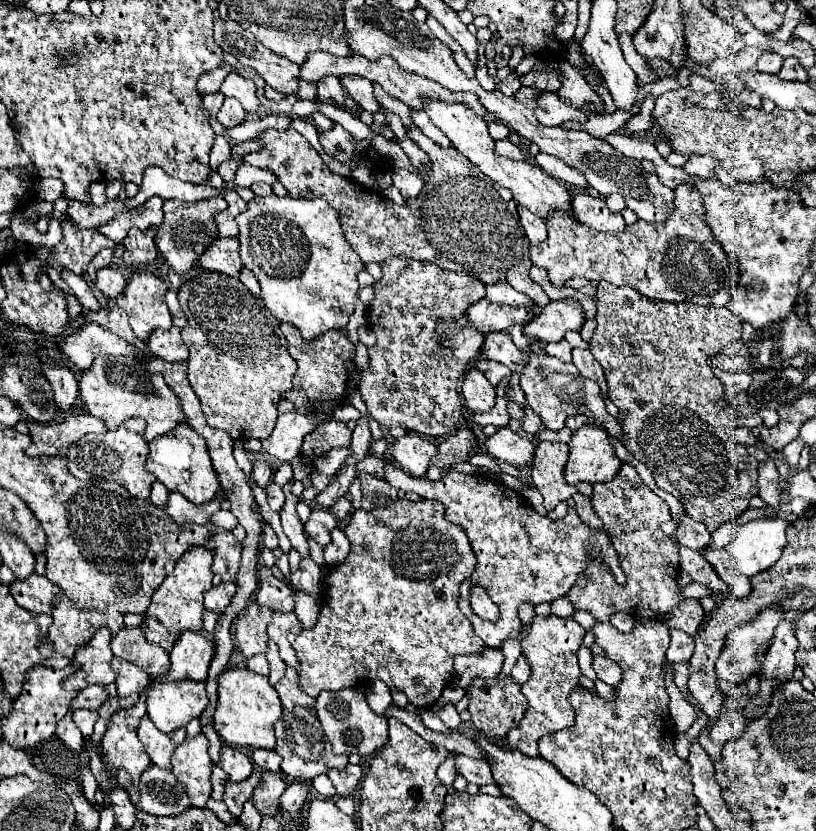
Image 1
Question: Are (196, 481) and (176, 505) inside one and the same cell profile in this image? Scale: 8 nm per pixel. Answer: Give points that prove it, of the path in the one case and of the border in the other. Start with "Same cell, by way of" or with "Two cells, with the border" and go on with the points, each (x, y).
Two cells, with the border (170, 492), (178, 492), (189, 500), (190, 503), (201, 505), (214, 500), (221, 489)

